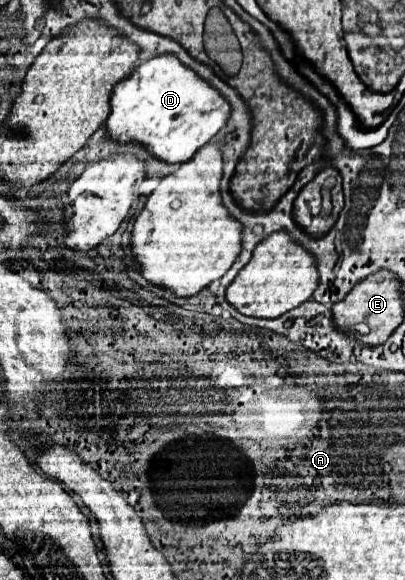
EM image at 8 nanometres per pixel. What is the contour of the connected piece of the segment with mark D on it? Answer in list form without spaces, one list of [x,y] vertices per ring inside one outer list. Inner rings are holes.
[[[158,55],[138,65],[110,95],[112,111],[104,123],[106,137],[116,143],[144,145],[164,163],[184,163],[218,133],[230,115],[228,101],[174,55]]]

